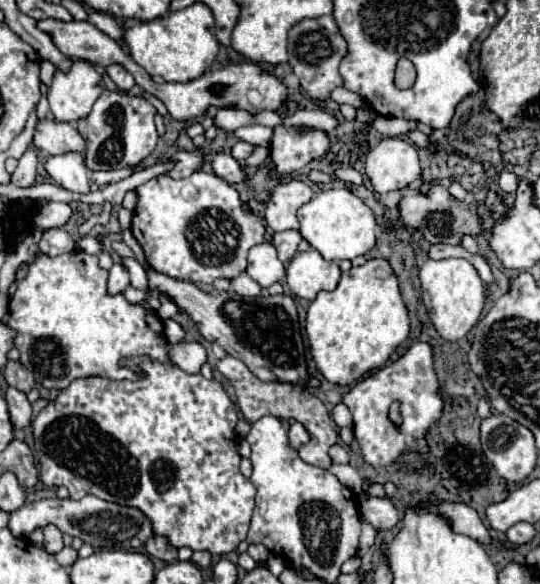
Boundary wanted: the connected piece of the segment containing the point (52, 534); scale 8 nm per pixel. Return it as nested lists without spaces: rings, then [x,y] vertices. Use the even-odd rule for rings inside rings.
[[[46,525],[44,527],[44,547],[48,553],[58,553],[62,545],[62,531],[56,525]]]

